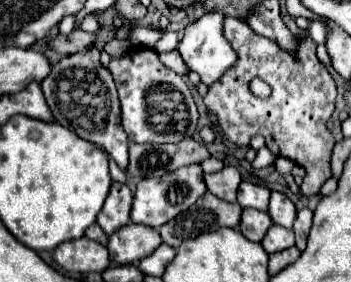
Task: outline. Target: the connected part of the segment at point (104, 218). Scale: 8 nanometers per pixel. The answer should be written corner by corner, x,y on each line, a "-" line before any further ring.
113,183
111,191
105,199
103,209
97,215
99,227
111,235
113,231
125,227
129,223
129,213
131,213
131,203
133,203
133,193
127,185
123,183

